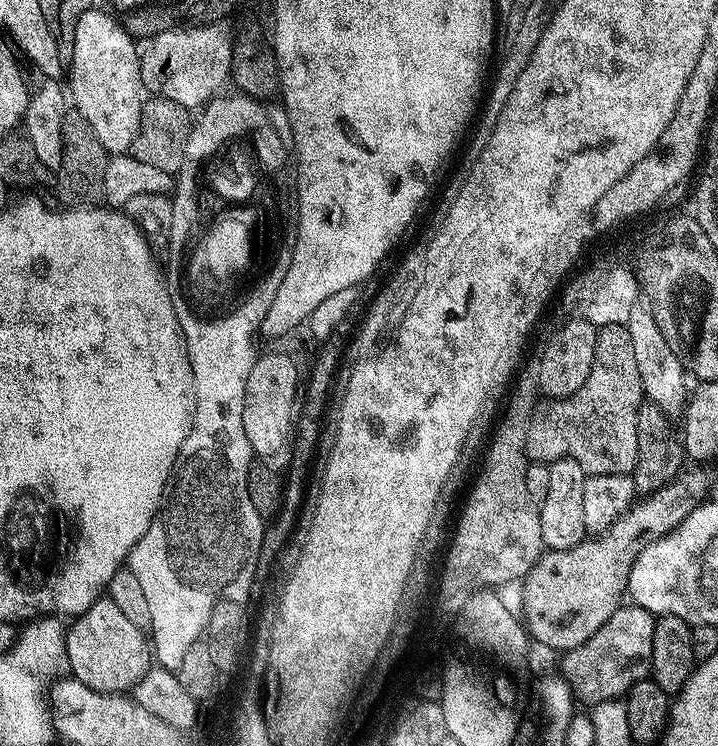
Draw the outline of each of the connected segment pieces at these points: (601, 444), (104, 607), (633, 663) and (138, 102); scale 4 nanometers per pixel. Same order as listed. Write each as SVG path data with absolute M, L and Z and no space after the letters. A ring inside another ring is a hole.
M622 324L601 327L596 334L594 366L590 366L590 378L582 382L582 390L564 400L549 403L548 413L533 423L526 445L529 461L576 460L590 476L635 473L638 410L645 400L627 327Z
M107 598L93 602L88 610L81 616L75 617L67 625L63 652L68 655L67 667L70 672L72 668L71 675L75 679L81 680L86 686L90 686L90 690L109 694L122 694L132 689L135 683L147 674L149 668L153 667L154 664L154 653L145 629L134 626L134 622L129 622L123 616L122 610L118 610L118 606L114 606L114 602Z
M628 602L610 618L606 618L598 634L592 634L582 646L571 648L563 653L562 674L570 682L577 697L589 700L595 706L604 700L618 700L649 679L652 674L652 655L654 654L654 626L657 617L637 604Z
M93 6L84 12L74 30L70 96L76 99L75 111L80 112L86 122L90 122L94 134L98 134L98 142L102 142L105 150L110 154L124 154L132 147L144 105L142 58L132 45L133 37L127 27L121 21L119 24L111 16L111 11L99 12L98 8Z

